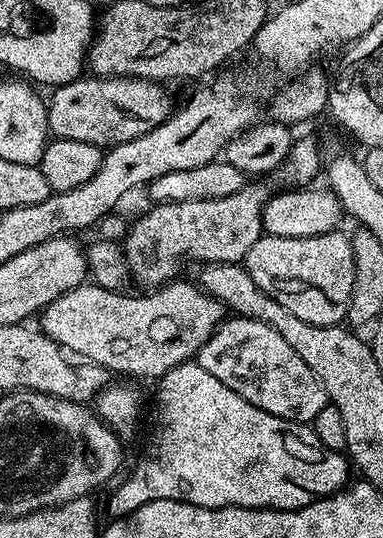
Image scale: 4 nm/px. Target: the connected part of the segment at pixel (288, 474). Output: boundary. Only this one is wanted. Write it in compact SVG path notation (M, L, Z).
M198 361L182 362L177 368L165 372L163 377L158 379L156 386L159 387L155 390L155 435L152 436L151 443L148 444L147 451L143 454L143 459L136 464L135 471L128 476L127 482L121 483L116 488L115 495L109 502L114 509L112 515L116 519L127 517L132 510L137 509L141 504L149 504L153 500L161 500L162 498L188 502L194 506L240 506L250 510L300 510L313 504L318 498L328 498L330 494L336 494L338 490L348 485L348 459L340 451L325 448L325 444L321 444L321 440L317 440L317 436L311 431L310 425L290 422L281 416L273 416L269 412L249 404L249 400L237 396L237 392L233 392L233 388L225 388L225 384L221 384L221 380L217 380L217 376L205 372L205 368L201 368Z

